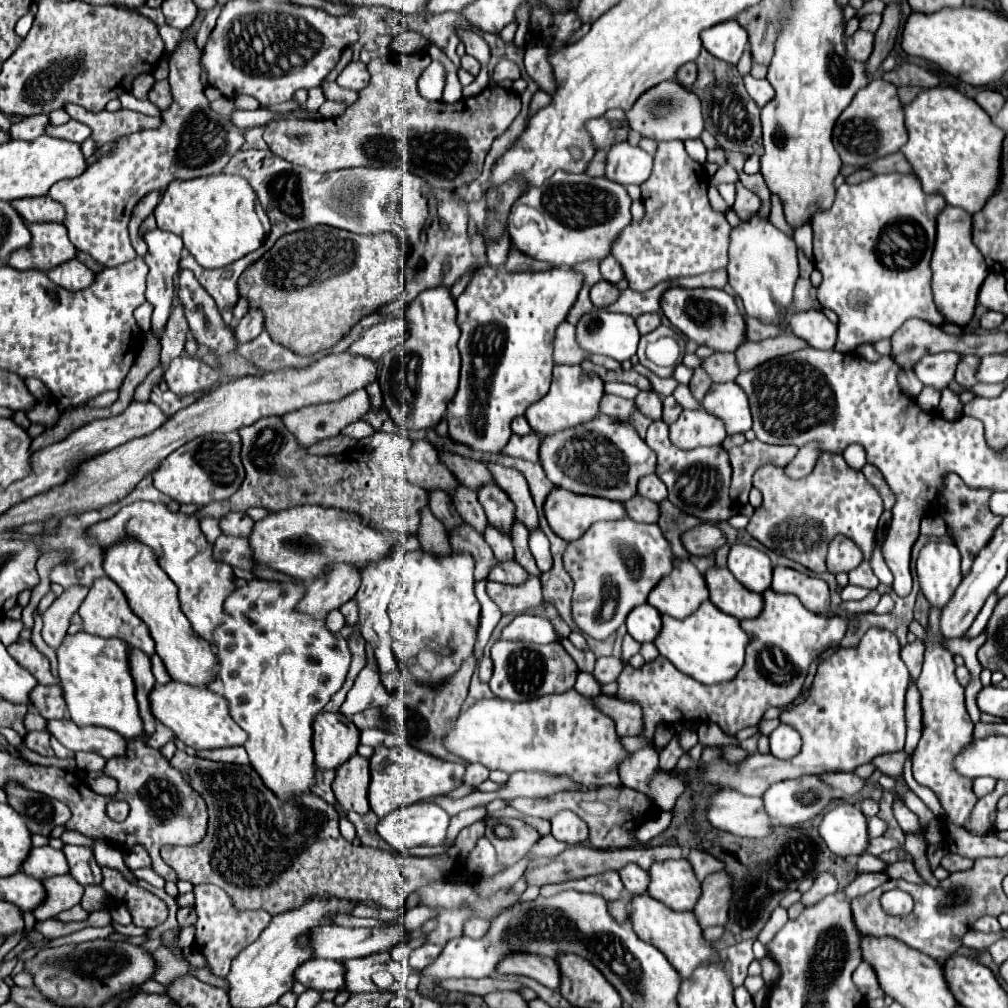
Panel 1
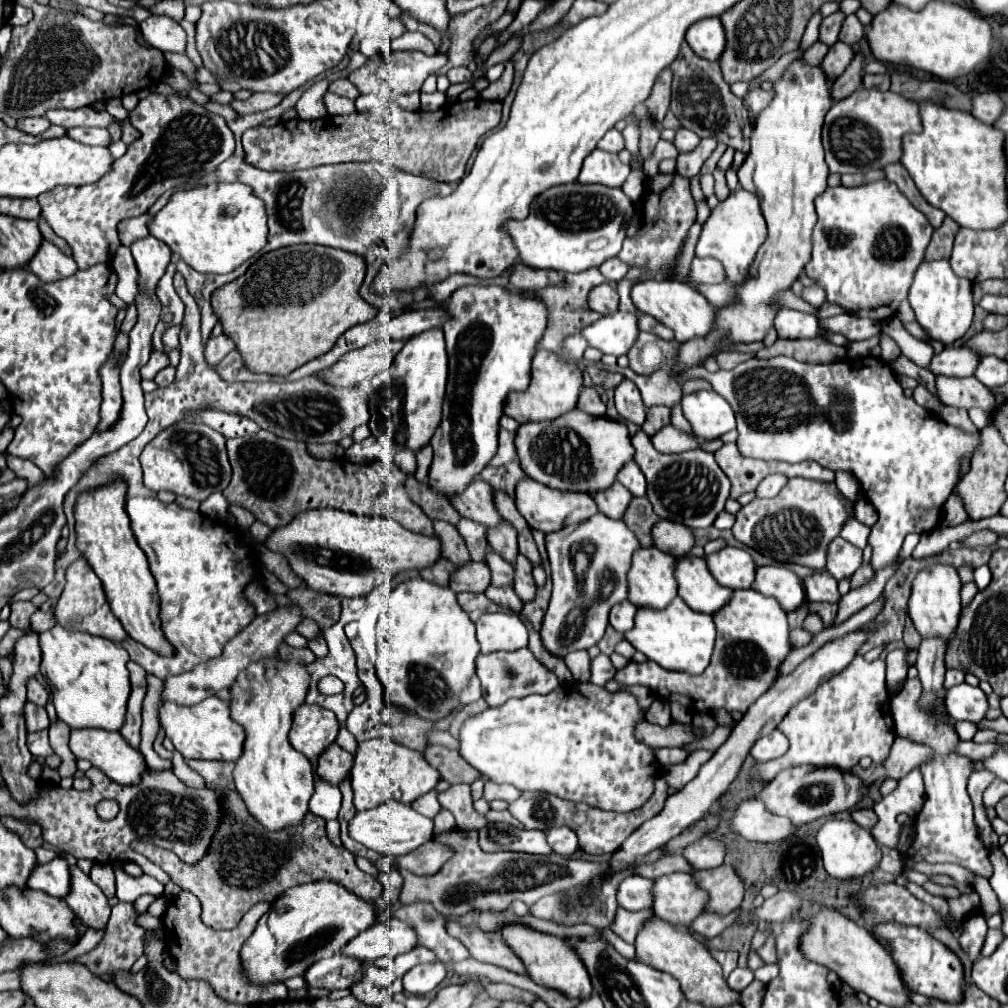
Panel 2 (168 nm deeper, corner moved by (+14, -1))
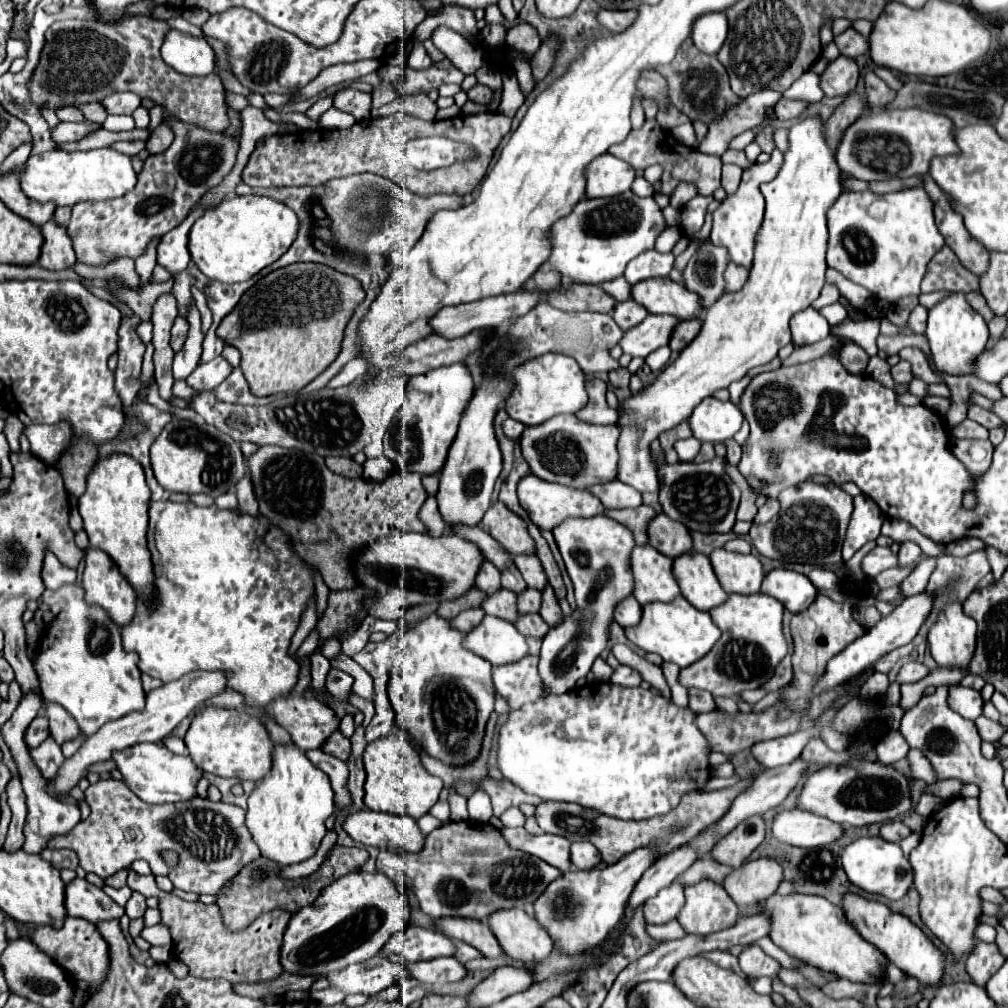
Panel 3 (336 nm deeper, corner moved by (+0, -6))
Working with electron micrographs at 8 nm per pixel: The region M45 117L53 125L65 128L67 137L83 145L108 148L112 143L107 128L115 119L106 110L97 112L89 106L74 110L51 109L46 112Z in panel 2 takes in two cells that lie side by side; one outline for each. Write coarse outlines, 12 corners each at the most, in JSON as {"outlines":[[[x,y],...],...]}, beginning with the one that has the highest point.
{"outlines":[[[91,107],[51,109],[53,125],[66,130],[108,128],[115,121],[105,111]],[[80,127],[67,137],[83,145],[108,148],[112,137],[107,128]]]}

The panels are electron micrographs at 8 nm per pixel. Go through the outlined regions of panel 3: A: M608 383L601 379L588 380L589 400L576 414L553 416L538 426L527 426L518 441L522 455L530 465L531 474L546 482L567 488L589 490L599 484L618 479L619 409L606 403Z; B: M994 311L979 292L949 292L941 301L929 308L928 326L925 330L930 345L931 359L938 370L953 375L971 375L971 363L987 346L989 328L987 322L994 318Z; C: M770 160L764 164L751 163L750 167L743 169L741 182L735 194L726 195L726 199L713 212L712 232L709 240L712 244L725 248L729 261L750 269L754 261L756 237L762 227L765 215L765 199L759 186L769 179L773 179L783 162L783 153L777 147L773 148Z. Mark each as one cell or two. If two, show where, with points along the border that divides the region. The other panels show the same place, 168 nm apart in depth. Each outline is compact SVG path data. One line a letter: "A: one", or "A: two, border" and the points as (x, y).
A: two, border (574, 415), (590, 423), (616, 424)
B: two, border (966, 293), (965, 299), (981, 315), (986, 323)
C: one

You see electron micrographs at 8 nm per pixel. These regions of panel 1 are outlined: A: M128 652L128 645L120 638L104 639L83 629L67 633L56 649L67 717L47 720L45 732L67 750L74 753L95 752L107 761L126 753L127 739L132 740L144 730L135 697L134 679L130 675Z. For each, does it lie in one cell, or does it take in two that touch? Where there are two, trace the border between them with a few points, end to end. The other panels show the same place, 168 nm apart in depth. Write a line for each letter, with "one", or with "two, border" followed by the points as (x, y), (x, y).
A: two, border (67, 717), (78, 725), (99, 725), (113, 729), (126, 739)

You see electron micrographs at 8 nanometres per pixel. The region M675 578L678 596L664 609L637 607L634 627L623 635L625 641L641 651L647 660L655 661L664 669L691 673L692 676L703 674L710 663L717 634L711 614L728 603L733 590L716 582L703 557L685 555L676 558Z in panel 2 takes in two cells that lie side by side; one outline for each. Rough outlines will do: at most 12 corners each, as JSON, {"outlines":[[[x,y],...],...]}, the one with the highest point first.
{"outlines":[[[703,557],[676,558],[678,596],[714,614],[733,590],[716,582]],[[679,596],[637,607],[625,641],[664,669],[703,674],[711,614]]]}

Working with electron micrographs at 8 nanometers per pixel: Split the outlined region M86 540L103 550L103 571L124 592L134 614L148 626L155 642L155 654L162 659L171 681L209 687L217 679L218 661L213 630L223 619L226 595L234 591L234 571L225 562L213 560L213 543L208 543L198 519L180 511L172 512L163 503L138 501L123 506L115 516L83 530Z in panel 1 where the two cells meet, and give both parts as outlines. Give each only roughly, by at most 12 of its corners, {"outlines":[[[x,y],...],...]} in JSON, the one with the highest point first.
{"outlines":[[[138,501],[87,527],[103,552],[148,546],[194,632],[215,645],[232,567],[196,517]],[[125,539],[102,567],[148,626],[171,681],[218,680],[148,546]]]}

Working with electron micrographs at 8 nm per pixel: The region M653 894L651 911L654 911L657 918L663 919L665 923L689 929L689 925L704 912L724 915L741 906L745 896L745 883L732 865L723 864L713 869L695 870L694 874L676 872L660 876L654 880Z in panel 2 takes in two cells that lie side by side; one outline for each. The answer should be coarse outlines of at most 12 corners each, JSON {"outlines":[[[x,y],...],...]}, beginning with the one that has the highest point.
{"outlines":[[[732,865],[695,870],[707,912],[741,906],[745,883]],[[691,873],[654,880],[651,911],[680,928],[707,912]]]}

